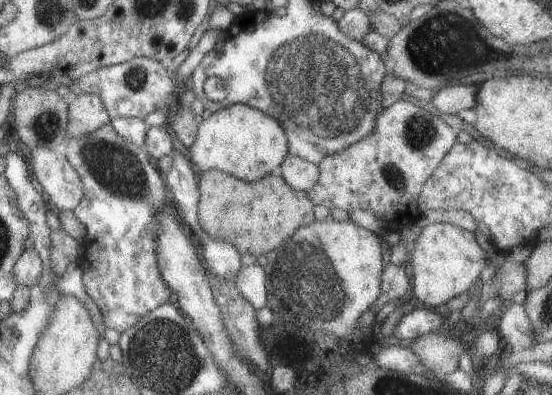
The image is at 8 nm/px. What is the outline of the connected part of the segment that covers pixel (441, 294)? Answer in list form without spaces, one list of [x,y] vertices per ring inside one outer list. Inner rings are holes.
[[[431,223],[421,230],[409,253],[410,284],[415,296],[428,308],[447,304],[451,298],[466,292],[485,268],[486,251],[481,248],[471,231],[449,223]]]

